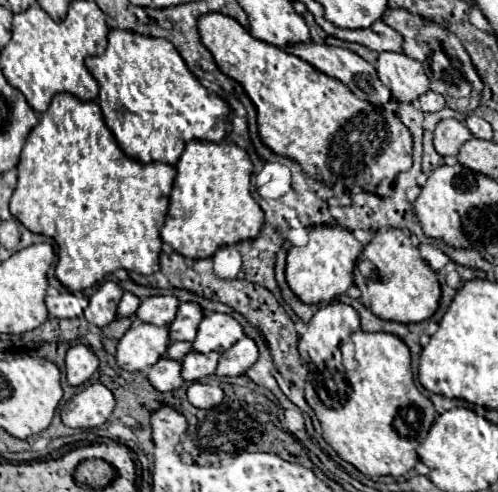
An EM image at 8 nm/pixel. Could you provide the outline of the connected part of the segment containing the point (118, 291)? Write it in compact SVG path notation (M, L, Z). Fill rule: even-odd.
M106 281L104 285L100 285L100 289L90 297L88 309L84 309L86 321L96 327L110 325L116 319L122 295L124 295L122 287L114 281Z

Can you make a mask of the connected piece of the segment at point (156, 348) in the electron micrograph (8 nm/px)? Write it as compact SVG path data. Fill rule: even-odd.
M138 323L118 341L116 363L126 371L146 371L166 355L168 327Z

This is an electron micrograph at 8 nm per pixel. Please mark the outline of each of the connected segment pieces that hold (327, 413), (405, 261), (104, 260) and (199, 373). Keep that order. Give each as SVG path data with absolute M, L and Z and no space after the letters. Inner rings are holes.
M354 331L350 335L354 343L354 369L346 369L342 365L342 357L332 357L324 363L324 367L316 367L308 375L306 383L306 401L314 409L318 421L322 423L322 435L328 445L348 463L352 463L364 475L406 475L418 461L416 447L428 435L432 421L436 419L436 409L432 401L422 395L412 379L410 369L410 351L400 341L400 337L392 333L366 333Z
M378 229L374 239L364 247L362 259L372 261L380 279L368 279L354 269L354 283L360 289L360 303L366 305L376 317L398 323L420 323L432 317L440 299L438 275L420 257L418 247L400 229Z
M58 93L24 143L18 163L18 185L10 199L10 213L28 231L52 237L58 243L56 277L64 287L82 291L120 267L142 275L158 271L158 253L162 247L160 227L164 225L174 177L176 169L168 163L142 165L128 157L106 127L98 103L84 103L70 93Z
M188 353L188 357L182 359L182 377L184 381L200 381L204 377L210 377L214 375L216 371L216 365L218 365L218 359L220 359L220 353Z

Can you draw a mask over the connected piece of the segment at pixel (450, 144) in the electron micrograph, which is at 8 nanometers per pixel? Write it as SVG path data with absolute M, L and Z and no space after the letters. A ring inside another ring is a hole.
M442 119L434 129L434 147L442 157L456 157L460 145L468 139L472 139L472 133L458 119Z

